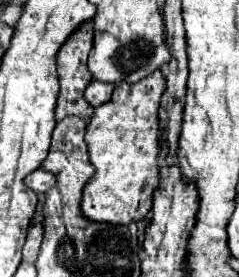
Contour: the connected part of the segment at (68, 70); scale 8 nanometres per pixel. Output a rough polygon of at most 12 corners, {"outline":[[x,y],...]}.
{"outline":[[88,21],[58,53],[56,119],[86,117],[84,89],[94,79]]}

